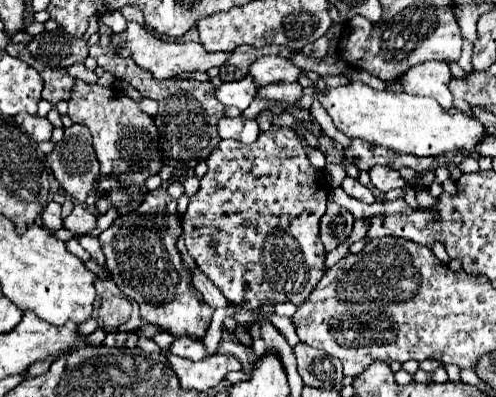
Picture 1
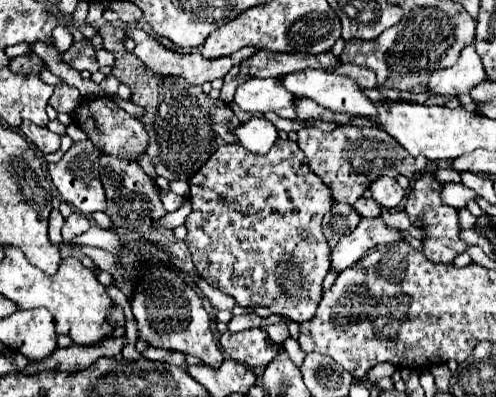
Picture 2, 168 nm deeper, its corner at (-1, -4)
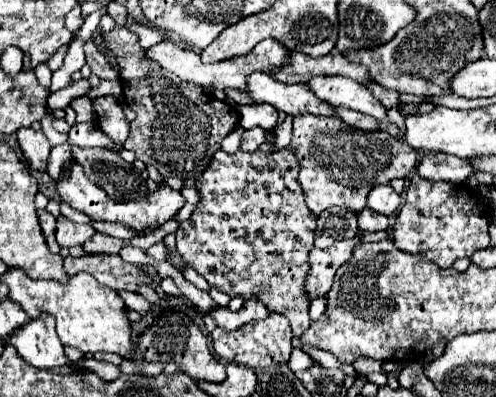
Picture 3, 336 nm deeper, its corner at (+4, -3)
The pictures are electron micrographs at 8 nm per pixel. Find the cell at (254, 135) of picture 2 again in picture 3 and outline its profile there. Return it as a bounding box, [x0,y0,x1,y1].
[241,126,267,152]

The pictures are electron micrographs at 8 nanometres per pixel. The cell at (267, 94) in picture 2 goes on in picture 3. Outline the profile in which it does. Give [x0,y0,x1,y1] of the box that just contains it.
[245,72,335,116]

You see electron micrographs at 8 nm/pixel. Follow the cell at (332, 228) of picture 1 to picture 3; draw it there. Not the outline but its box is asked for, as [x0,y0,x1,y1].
[315,206,357,248]

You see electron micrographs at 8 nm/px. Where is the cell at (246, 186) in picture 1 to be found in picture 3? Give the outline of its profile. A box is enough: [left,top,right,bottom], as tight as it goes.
[175,148,317,336]

